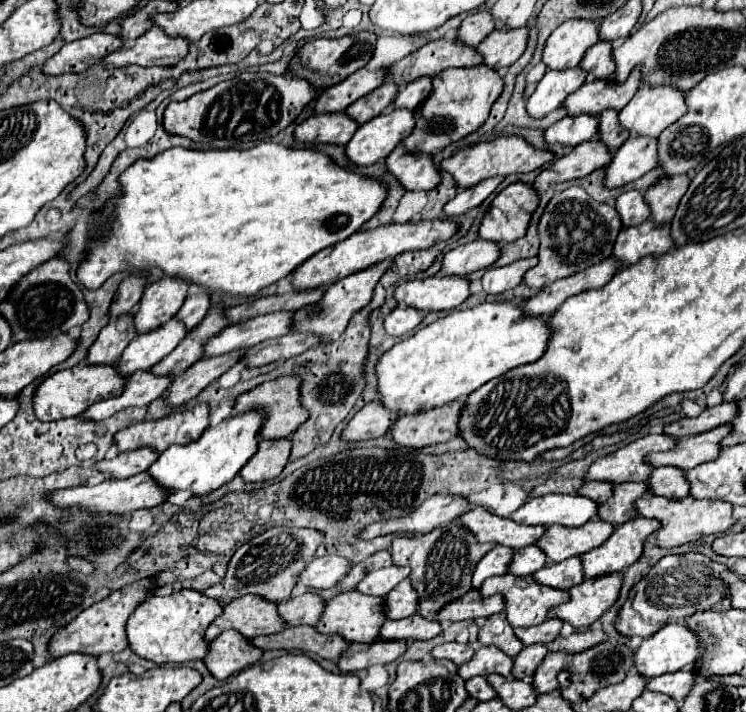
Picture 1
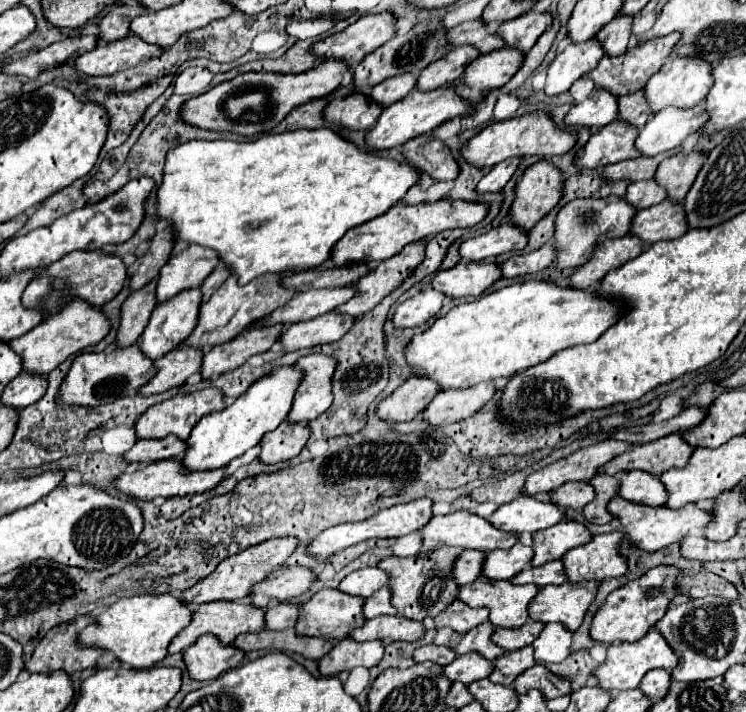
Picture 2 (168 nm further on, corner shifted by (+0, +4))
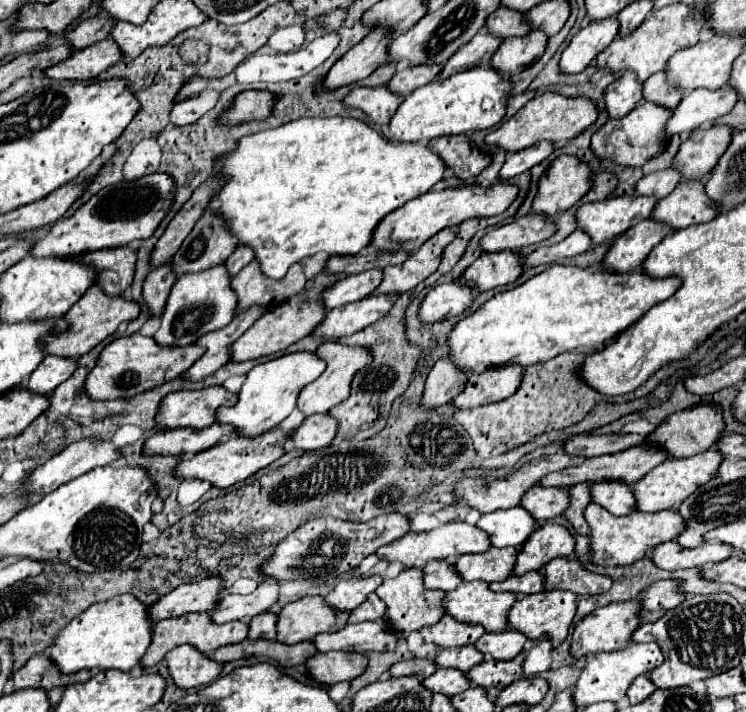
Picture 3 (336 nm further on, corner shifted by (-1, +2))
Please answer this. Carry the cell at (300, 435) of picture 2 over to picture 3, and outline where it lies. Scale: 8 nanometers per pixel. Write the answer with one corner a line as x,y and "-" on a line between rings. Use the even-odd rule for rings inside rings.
314,414
310,418
306,418
300,428
290,432
290,442
294,444
294,448
298,450
318,450
324,448
332,442
334,434
336,434
336,420
328,414

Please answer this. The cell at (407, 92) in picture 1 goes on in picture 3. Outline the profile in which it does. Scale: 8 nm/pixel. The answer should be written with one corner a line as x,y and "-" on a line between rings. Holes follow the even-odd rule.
478,32
468,44
464,44
446,64
444,70
438,74
436,80
446,80
446,76
452,76
456,72
468,70
472,66
478,64
488,64
492,54
496,52
496,48
500,46
502,40
498,40
496,36
490,36
486,32

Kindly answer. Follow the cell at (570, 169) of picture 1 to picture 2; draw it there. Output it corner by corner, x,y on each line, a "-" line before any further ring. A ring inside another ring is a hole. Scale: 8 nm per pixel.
613,120
589,138
589,142
581,148
575,164
581,170
595,170
621,160
639,158
641,154
637,154
637,148
633,148
635,138
637,130
633,130
633,126
625,126
621,120

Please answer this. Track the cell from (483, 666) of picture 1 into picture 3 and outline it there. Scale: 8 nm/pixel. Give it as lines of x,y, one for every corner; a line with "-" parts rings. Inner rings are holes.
440,668
432,676
424,678
422,684
426,684
426,688
432,692
442,692
446,696
456,696
472,686
468,676
456,668

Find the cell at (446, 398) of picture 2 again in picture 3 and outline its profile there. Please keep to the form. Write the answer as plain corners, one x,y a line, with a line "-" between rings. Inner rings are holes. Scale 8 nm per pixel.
502,368
502,372
482,372
470,376
464,390
452,400
454,410
478,408
492,402
500,402
516,392
522,380
522,368

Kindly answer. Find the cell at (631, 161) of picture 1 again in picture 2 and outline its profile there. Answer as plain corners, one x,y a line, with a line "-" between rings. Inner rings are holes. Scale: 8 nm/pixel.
703,102
691,106
689,110
677,110
677,106
667,106
645,124
635,140
635,146
641,150
643,156
667,152
671,148
677,148
689,134
699,132
707,120
709,118
705,118

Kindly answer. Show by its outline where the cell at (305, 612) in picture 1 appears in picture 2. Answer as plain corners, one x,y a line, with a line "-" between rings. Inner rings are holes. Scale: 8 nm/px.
281,602
277,606
267,608
265,612
265,628
267,630
285,630
295,626
297,622
297,604

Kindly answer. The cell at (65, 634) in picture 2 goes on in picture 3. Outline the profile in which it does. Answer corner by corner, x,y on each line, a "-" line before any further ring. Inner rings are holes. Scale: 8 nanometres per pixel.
42,652
32,656
20,670
14,672
14,690
20,688
44,688
52,690
56,686
68,686
76,682
90,680
90,670
80,670
74,674
60,674
54,662

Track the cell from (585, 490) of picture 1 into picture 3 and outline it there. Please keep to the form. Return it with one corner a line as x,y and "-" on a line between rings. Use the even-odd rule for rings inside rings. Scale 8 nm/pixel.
532,488
520,502
524,508
528,508
530,514
538,520
548,520
554,516
560,516
570,506
570,488

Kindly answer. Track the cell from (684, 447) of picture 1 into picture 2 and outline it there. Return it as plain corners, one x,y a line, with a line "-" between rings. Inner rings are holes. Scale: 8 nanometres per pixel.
681,432
669,434
657,442
641,444
641,446
631,446
625,454
609,460
599,474
609,474
615,476
619,472
629,472
629,470
643,470
649,474
663,474
669,470
669,466
685,466
689,460
689,454
695,448
689,446
683,438

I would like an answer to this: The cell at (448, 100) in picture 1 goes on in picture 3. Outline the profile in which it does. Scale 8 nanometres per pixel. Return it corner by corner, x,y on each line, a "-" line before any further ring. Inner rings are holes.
528,32
522,38
504,40
494,52
490,66
498,70
498,74
502,74
504,78
510,78
512,74
528,68
534,60
538,60
538,56
542,56
546,40
548,38
544,32

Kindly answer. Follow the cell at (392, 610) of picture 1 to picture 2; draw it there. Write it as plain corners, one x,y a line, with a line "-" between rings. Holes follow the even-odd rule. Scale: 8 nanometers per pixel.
387,586
377,590
377,594
365,598
365,602
363,602
363,616
365,618
375,618
381,614
389,614
389,616
397,614
397,610
391,606
391,590

